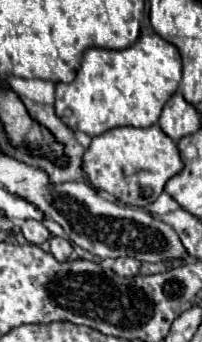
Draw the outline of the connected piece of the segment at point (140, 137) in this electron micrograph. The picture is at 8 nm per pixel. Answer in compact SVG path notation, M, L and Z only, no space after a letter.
M116 127L92 139L82 155L82 173L86 183L98 193L110 195L116 203L146 209L154 203L170 177L178 175L184 167L176 143L158 127Z

